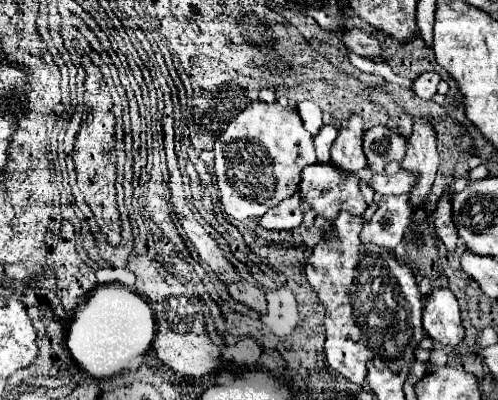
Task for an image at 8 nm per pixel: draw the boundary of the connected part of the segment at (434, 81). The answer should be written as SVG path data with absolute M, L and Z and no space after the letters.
M430 71L430 73L422 73L416 81L414 81L414 95L418 95L420 99L432 99L436 95L436 87L440 83L440 75Z

